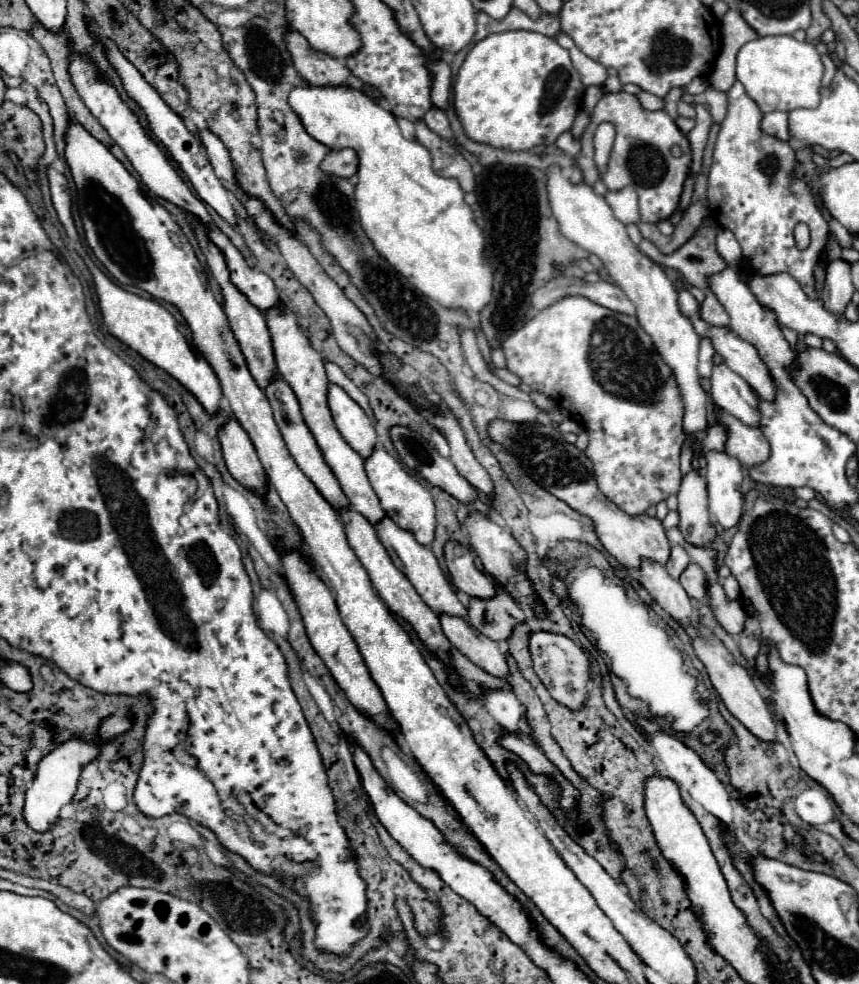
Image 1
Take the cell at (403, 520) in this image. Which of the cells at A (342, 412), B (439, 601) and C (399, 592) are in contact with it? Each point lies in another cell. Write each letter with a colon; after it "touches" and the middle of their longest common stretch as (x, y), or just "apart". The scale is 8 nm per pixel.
A: touches (372, 452)
B: touches (407, 530)
C: apart

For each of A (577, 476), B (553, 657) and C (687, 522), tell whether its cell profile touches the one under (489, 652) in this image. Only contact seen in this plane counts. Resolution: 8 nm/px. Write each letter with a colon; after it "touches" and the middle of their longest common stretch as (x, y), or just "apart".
A: apart
B: apart
C: apart

